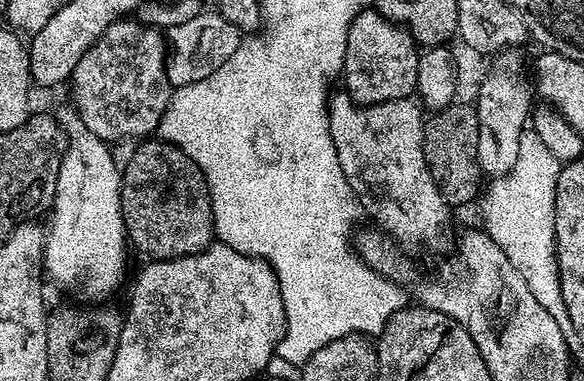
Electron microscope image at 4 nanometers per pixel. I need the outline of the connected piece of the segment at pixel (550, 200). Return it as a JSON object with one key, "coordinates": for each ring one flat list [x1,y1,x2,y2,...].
{"coordinates":[[524,130,511,172,496,178,492,182,495,184,481,195,482,230,501,247,501,253,513,261,513,269,525,277,529,293,533,293,538,303,548,309,563,306,555,256,555,194,560,166,559,159,549,153,549,148,541,142,541,137,537,137,535,130]]}

